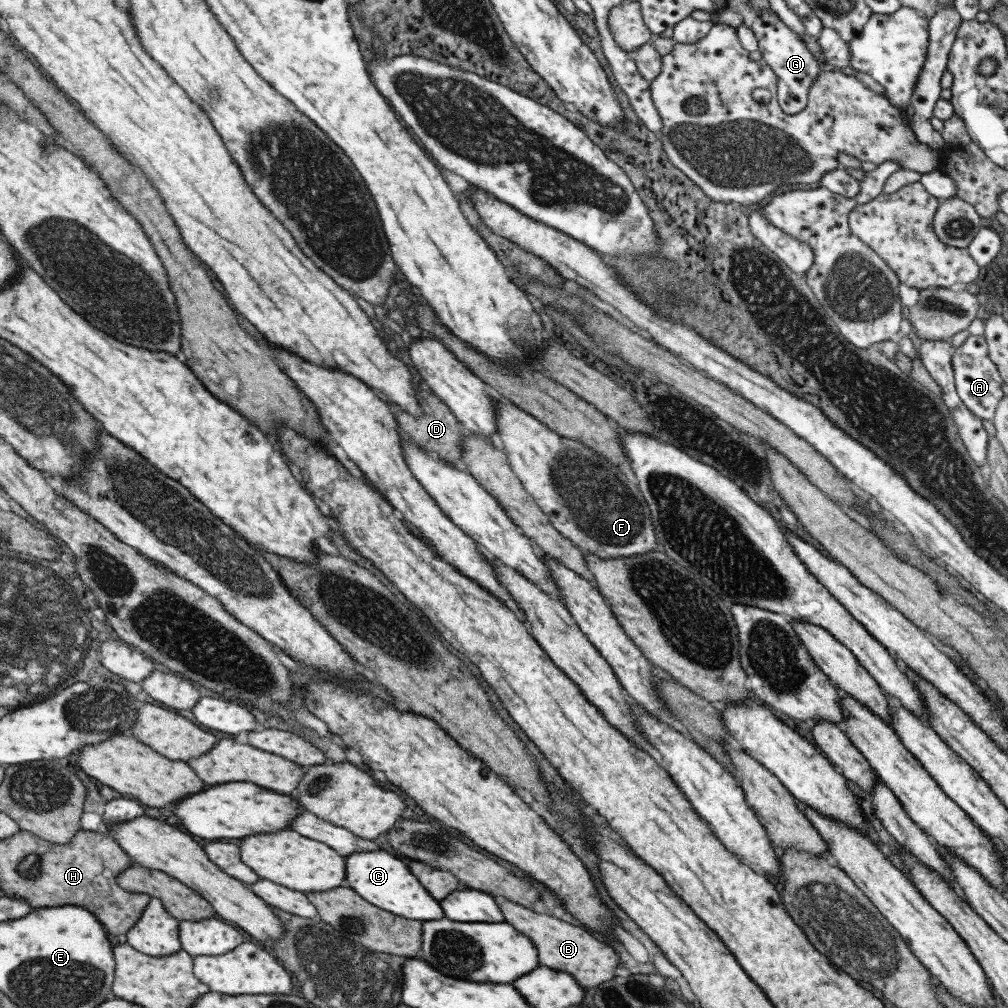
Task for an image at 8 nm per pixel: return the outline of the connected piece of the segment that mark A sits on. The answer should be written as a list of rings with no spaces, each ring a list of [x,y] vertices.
[[[968,335],[958,347],[954,347],[951,355],[951,366],[954,376],[954,387],[961,402],[975,416],[983,420],[992,420],[997,403],[1003,396],[1001,392],[1002,378],[996,366],[989,360],[986,340],[982,335]]]

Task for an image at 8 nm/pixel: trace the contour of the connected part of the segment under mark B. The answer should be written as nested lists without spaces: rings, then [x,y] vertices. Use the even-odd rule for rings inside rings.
[[[503,902],[499,908],[503,912],[505,922],[509,922],[513,928],[517,928],[525,936],[529,936],[529,940],[535,944],[535,948],[539,950],[539,964],[541,966],[569,972],[577,980],[579,986],[599,986],[611,980],[612,973],[619,967],[619,956],[615,954],[613,948],[595,940],[593,934],[589,934],[577,926],[565,924],[553,916],[535,914],[527,908],[521,908],[519,904],[513,904],[513,902]],[[611,956],[613,956],[613,964],[611,964]]]

